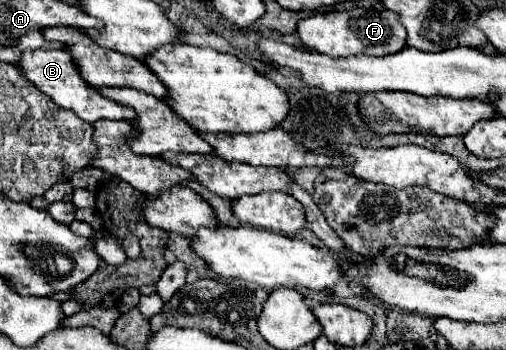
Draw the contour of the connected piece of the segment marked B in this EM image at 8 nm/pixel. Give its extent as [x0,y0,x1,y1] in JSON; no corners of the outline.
[19,50,133,122]

